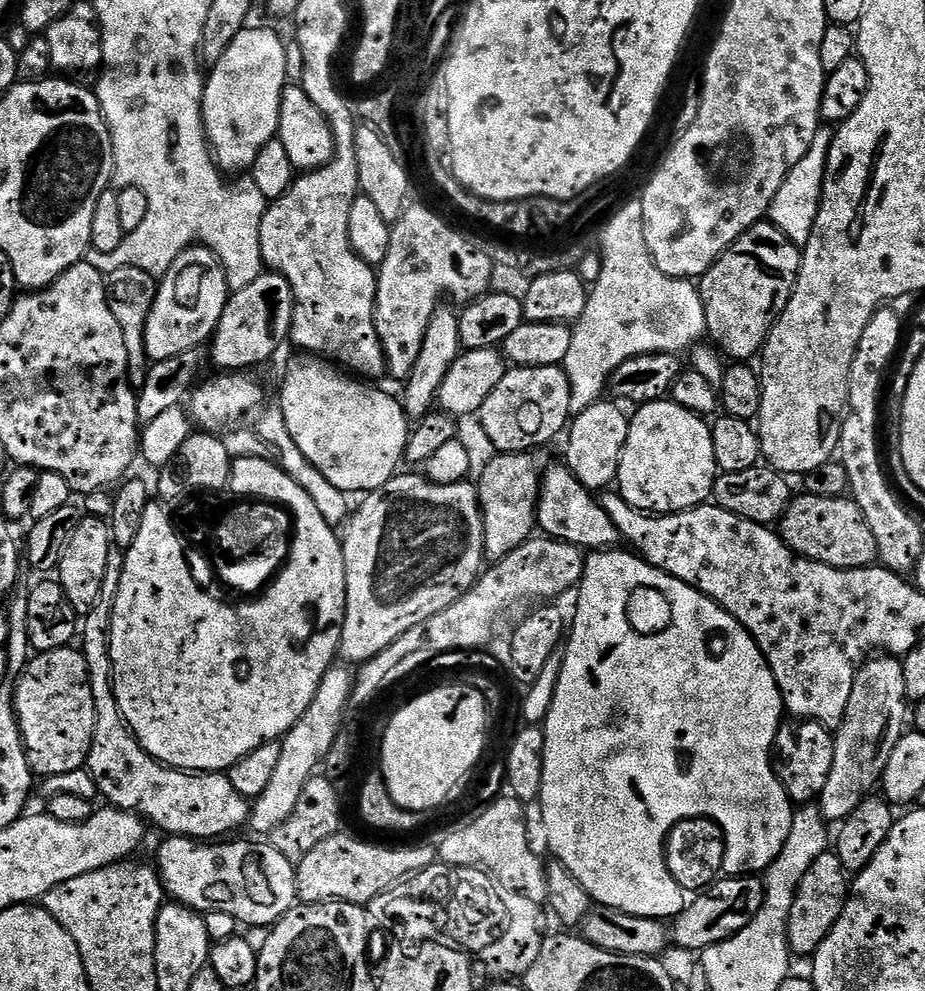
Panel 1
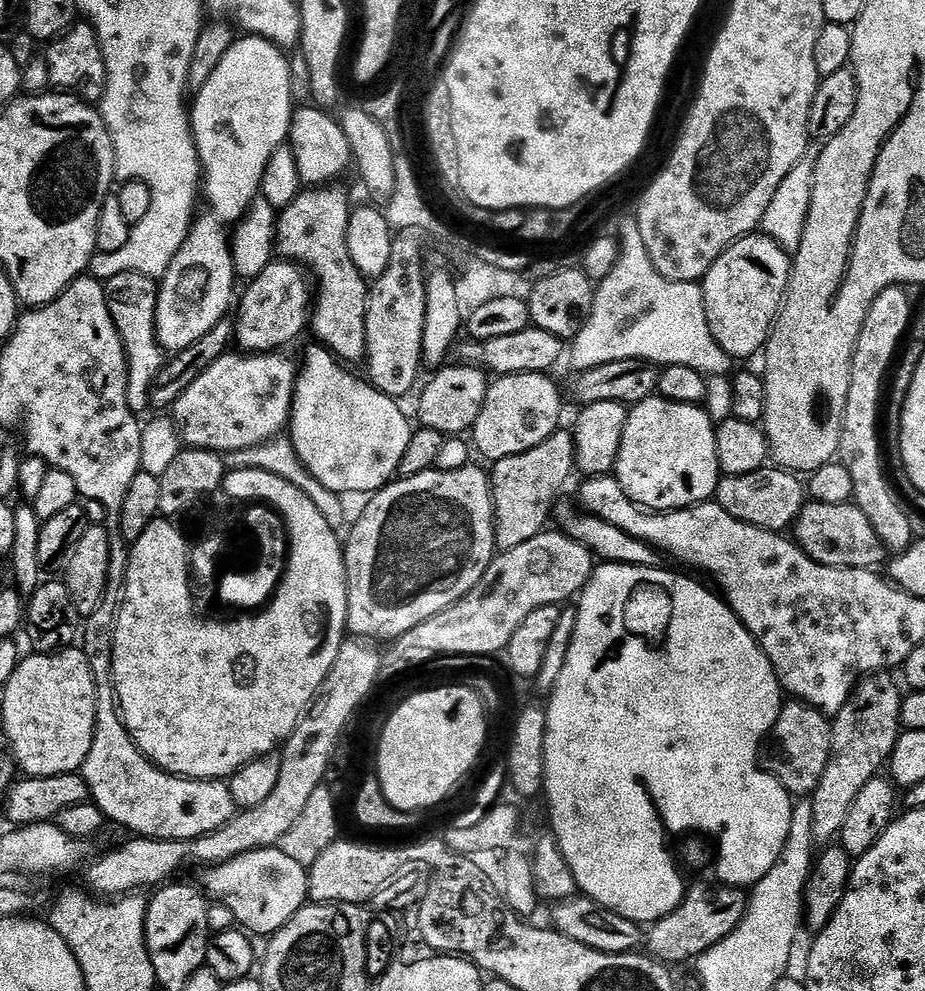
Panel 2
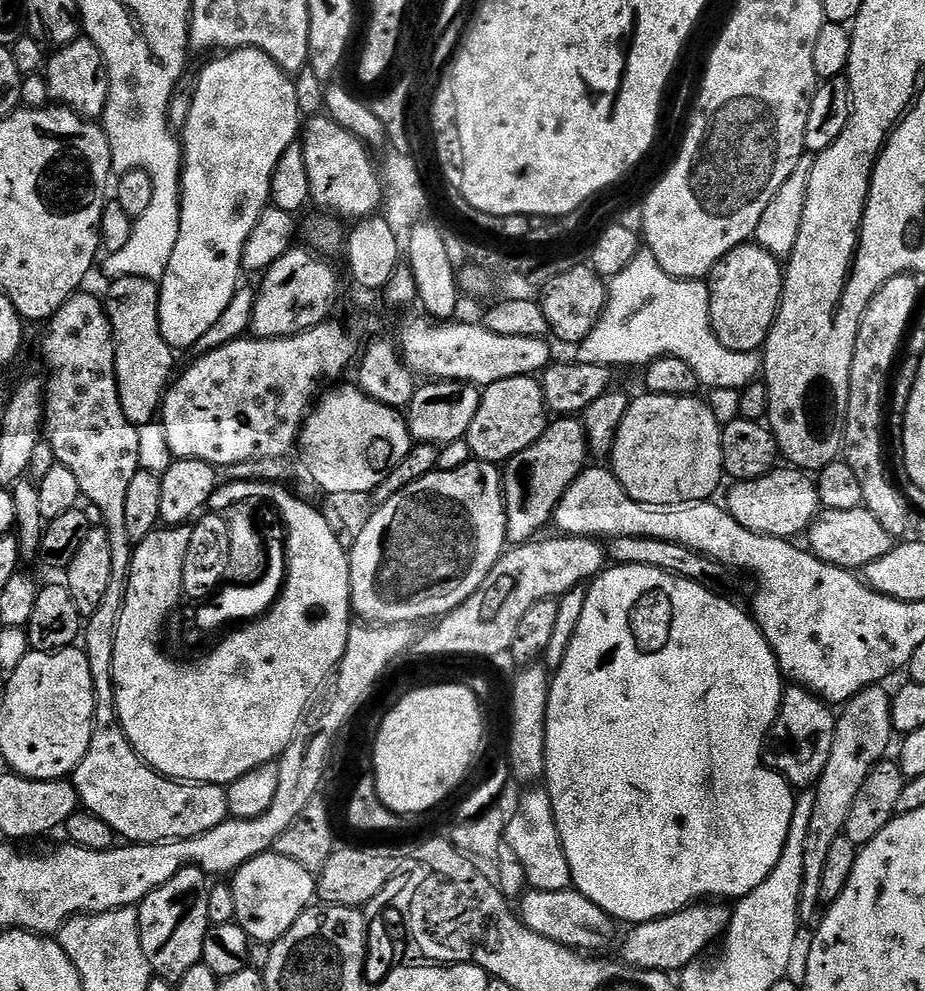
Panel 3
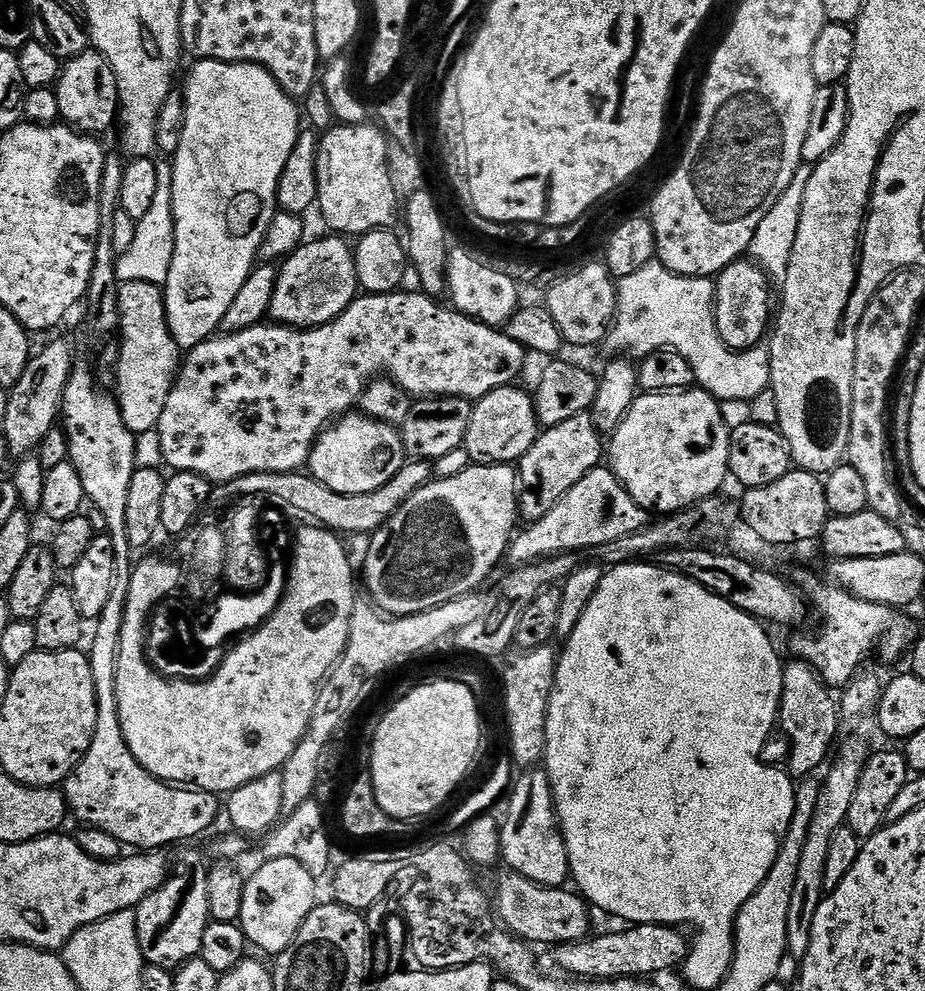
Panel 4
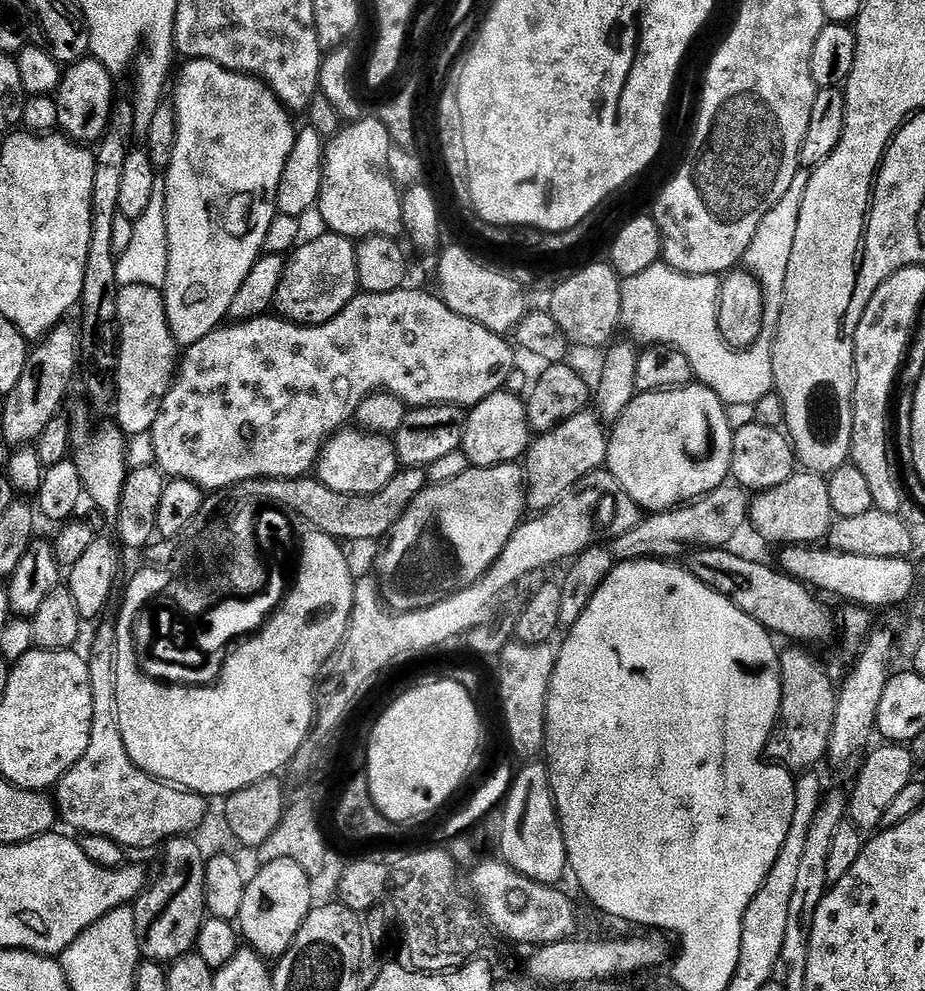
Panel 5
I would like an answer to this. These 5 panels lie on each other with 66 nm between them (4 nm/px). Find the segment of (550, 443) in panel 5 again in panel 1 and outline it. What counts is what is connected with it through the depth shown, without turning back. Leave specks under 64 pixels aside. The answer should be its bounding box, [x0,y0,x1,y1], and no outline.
[476,454,542,562]

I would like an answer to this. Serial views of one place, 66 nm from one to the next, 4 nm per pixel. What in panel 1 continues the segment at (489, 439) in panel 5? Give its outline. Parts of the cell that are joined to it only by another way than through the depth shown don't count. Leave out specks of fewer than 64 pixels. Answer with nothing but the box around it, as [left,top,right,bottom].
[478,364,570,454]

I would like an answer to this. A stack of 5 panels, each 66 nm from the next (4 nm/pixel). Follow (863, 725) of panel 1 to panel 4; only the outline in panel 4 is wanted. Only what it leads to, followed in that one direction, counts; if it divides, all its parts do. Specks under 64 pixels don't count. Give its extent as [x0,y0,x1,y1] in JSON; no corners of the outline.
[786,736,870,961]

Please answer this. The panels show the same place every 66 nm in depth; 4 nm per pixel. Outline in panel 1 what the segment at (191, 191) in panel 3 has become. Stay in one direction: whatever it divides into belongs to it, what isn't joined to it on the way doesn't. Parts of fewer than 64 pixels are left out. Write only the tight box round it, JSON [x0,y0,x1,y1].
[144,27,289,362]

